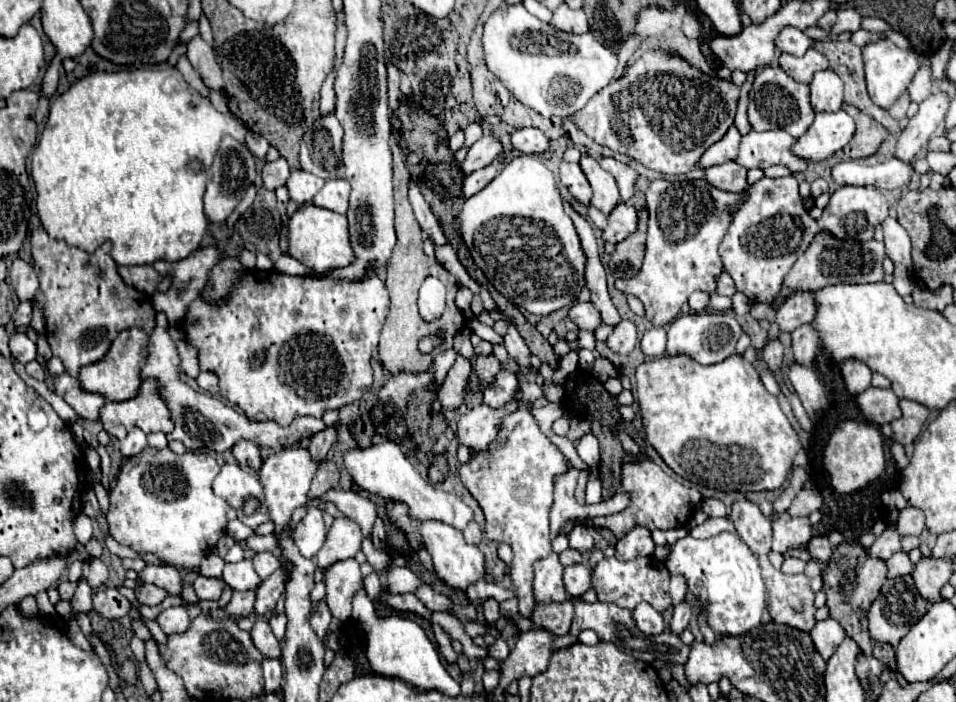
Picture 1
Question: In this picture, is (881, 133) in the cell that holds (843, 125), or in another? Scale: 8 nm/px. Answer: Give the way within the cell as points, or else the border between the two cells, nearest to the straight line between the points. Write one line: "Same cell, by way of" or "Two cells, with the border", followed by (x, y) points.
Two cells, with the border (841, 154), (843, 148), (853, 138), (856, 130), (853, 117), (849, 116), (842, 109)

